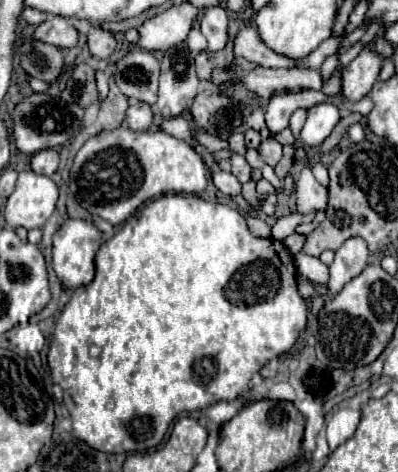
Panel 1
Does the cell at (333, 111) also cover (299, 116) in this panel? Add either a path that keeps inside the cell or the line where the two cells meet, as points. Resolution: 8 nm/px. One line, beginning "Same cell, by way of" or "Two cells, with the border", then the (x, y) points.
Two cells, with the border (306, 109), (307, 120), (305, 120), (305, 125), (301, 130), (301, 138), (312, 149)

